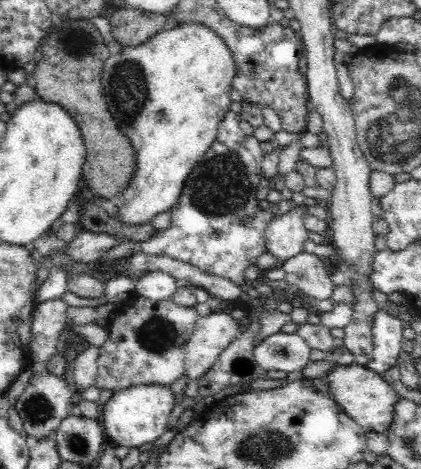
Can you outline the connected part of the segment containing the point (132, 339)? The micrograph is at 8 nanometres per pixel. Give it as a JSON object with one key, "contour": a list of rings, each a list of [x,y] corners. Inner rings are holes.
{"contour":[[[134,295],[130,306],[107,328],[108,339],[100,349],[98,358],[96,388],[113,390],[115,393],[134,384],[172,384],[174,380],[178,380],[185,374],[185,346],[200,318],[194,307],[176,305],[172,299],[153,302],[144,296]]]}

